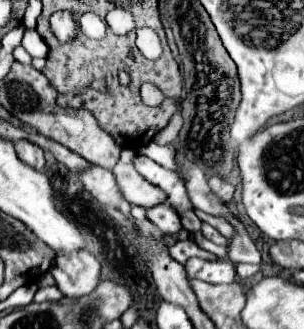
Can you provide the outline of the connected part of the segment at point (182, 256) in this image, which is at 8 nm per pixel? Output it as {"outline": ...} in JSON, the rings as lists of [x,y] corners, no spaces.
{"outline":[[[185,239],[185,241],[177,241],[175,245],[171,245],[169,249],[169,255],[175,259],[175,261],[179,261],[181,265],[185,265],[187,263],[187,259],[191,259],[191,257],[201,257],[201,259],[215,259],[215,255],[213,253],[209,253],[209,251],[203,251],[201,247],[197,247],[191,239]]]}

